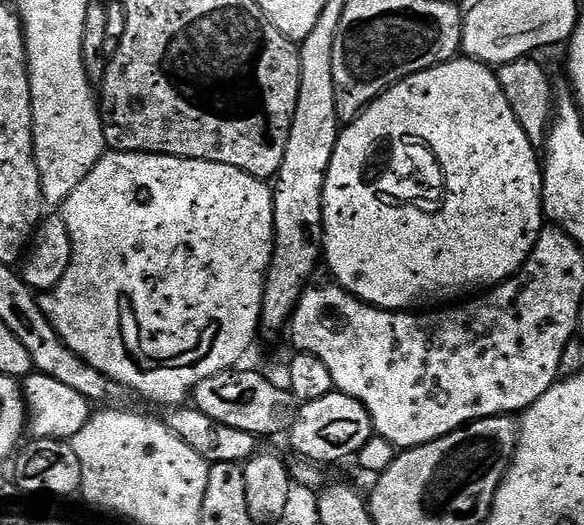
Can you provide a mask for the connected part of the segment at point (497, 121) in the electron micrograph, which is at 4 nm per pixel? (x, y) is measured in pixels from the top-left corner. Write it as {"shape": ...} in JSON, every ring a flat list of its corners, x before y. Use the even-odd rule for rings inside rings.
{"shape":[[454,58,454,59,452,59,452,60,450,60,450,61,448,61,448,62,442,62,442,63,439,63,439,64,437,64,437,65,434,65,434,66,433,66,433,67,431,67,431,68,425,68,425,69,424,69,424,71,422,71,422,72,412,72,412,73,411,73,411,75,409,75,409,76,406,76,406,77,405,77,405,79,404,79,404,80,398,80,398,81,397,81,397,83,396,83,396,84,394,84,394,85,393,85,393,87,392,87,392,88,387,88,387,89,385,89,385,91,384,91,384,92,382,92,382,93,380,93,380,95,378,95,378,97,377,97,377,99,376,99,376,100,374,100,374,101,373,101,373,103,372,103,372,104,370,104,370,105,368,105,368,107,366,107,366,108,365,108,365,109,364,109,364,111,362,111,362,112,361,112,361,113,360,113,360,115,358,115,358,116,357,116,357,117,356,117,356,119,357,119,357,118,358,118,358,120,357,120,357,121,355,121,355,122,354,122,354,124,349,124,349,125,347,125,347,126,346,126,346,128,345,128,345,125,344,125,344,127,342,127,342,128,341,128,341,129,340,129,340,132,339,132,339,135,338,135,338,137,337,137,337,145,336,145,336,146,335,146,335,150,334,150,334,151,333,151,333,153,332,153,332,154,331,154,331,162,330,162,330,163,329,163,329,168,328,168,328,170,326,170,326,172,325,172,325,189,324,189,324,190,323,190,323,202,322,202,322,203,321,203,321,231,322,231,322,233,323,233,323,260,324,260,324,263,326,263,326,262,327,262,327,263,329,263,329,268,330,268,330,270,331,270,331,271,333,271,333,276,332,276,332,279,333,279,333,280,334,280,334,281,336,281,336,283,338,283,338,284,340,284,340,285,341,285,341,287,342,287,342,288,344,288,344,289,345,289,345,291,346,291,346,292,349,292,349,293,351,293,351,294,352,294,352,295,353,295,353,296,356,296,356,297,357,297,357,299,359,299,359,300,362,300,362,301,363,301,363,302,364,302,364,304,370,304,370,305,371,305,371,306,372,306,372,308,384,308,384,309,385,309,385,311,387,311,387,312,400,312,400,311,402,311,402,310,413,310,413,309,417,309,417,310,425,310,425,309,428,309,428,308,429,308,429,307,430,307,430,306,449,306,449,305,452,305,452,304,453,304,453,303,454,303,454,302,461,302,461,301,464,301,464,300,465,300,465,299,466,299,466,298,469,298,469,297,472,297,472,296,473,296,473,295,474,295,474,293,476,293,476,292,477,292,477,291,478,291,478,290,488,290,488,289,490,289,490,288,496,288,496,287,497,287,497,285,498,285,498,284,501,284,501,283,502,283,502,282,504,282,504,281,505,281,505,280,508,280,508,279,509,279,509,277,511,277,511,276,514,276,514,275,515,275,515,274,516,274,516,272,517,272,517,271,519,271,519,270,520,270,520,268,521,268,521,267,522,267,522,266,524,266,524,265,525,265,525,259,526,259,526,258,527,258,527,257,529,257,529,253,530,253,530,252,532,252,532,251,533,251,533,243,534,243,534,242,535,242,535,241,536,241,536,240,537,240,537,237,538,237,538,235,539,235,539,233,540,233,540,232,541,232,541,231,542,231,542,228,543,228,543,226,542,226,542,224,541,224,541,225,540,225,540,224,539,224,539,223,537,223,537,212,538,212,538,216,539,216,539,193,540,193,540,190,541,190,541,168,540,168,540,165,539,165,539,160,538,160,538,164,537,164,537,156,536,156,536,154,535,154,535,153,533,153,533,148,535,148,535,144,534,144,534,141,532,141,532,140,530,140,530,139,529,139,529,135,528,135,528,134,526,134,526,133,525,133,525,131,524,131,524,130,523,130,523,126,522,126,522,125,521,125,521,123,520,123,520,122,518,122,518,120,517,120,517,116,516,116,516,114,514,114,514,113,513,113,513,107,511,107,511,106,510,106,510,105,509,105,509,103,508,103,508,102,507,102,507,98,506,98,506,97,505,97,505,95,504,95,504,94,503,94,503,90,502,90,502,89,501,89,501,86,500,86,500,84,498,84,498,83,497,83,497,78,496,78,496,75,494,75,494,73,493,73,493,72,492,72,492,71,490,71,490,72,488,72,488,70,487,70,487,69,485,69,485,68,484,68,484,66,483,66,483,65,481,65,481,64,475,64,475,63,473,63,473,62,469,62,469,61,467,61,467,60,460,60,460,58],[413,140,418,140,418,142,419,142,419,143,421,143,421,144,426,144,426,146,427,146,427,147,429,147,429,148,430,148,430,150,431,150,431,151,433,151,433,152,420,152,420,150,419,150,419,149,417,149,417,148,409,148,409,147,411,147,411,146,412,146,412,144,413,144]]}

